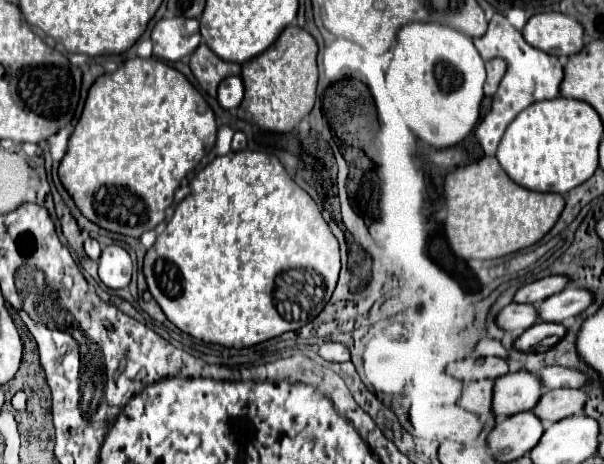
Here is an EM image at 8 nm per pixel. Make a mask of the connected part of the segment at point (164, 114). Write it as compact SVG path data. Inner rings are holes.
M132 58L132 60L126 60L116 72L112 74L102 74L100 78L96 78L96 82L90 86L88 90L88 98L86 98L86 104L84 104L84 110L82 110L82 116L68 140L68 150L58 166L58 178L62 182L62 186L66 188L66 192L72 196L74 204L78 206L78 210L94 224L98 224L100 228L104 230L110 230L110 232L116 232L116 234L124 234L124 236L132 236L132 238L140 238L142 232L146 230L152 230L156 228L162 220L164 220L164 212L166 208L172 204L174 200L174 192L176 188L180 186L180 180L206 156L206 152L210 152L210 148L216 144L216 118L214 118L214 112L210 110L210 106L206 104L206 100L202 98L202 94L194 88L194 86L188 81L188 79L168 64L164 64L156 58Z

